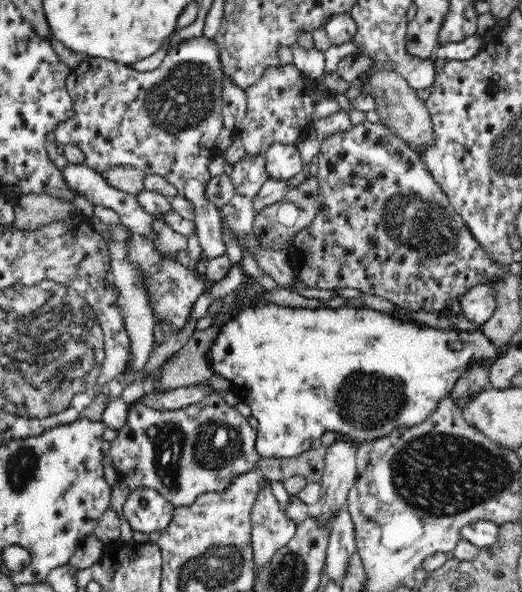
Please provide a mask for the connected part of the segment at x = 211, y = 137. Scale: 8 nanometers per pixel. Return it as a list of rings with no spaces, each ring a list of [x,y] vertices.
[[[204,34],[201,37],[194,37],[187,41],[182,41],[179,45],[169,48],[160,67],[152,70],[152,72],[137,72],[131,66],[121,64],[120,62],[116,63],[112,60],[84,55],[80,65],[74,68],[74,70],[71,70],[71,74],[68,76],[68,80],[66,80],[68,94],[72,97],[72,102],[74,103],[74,116],[70,116],[68,120],[60,122],[52,136],[58,145],[74,144],[74,146],[78,146],[84,153],[84,163],[94,170],[94,172],[101,173],[108,170],[108,168],[112,168],[112,166],[126,164],[134,168],[139,168],[145,175],[155,174],[163,176],[176,187],[178,195],[187,198],[194,205],[195,234],[198,235],[199,244],[201,245],[204,256],[207,259],[211,259],[222,256],[222,254],[226,255],[226,247],[224,247],[224,242],[222,241],[222,217],[220,209],[212,201],[208,200],[205,195],[206,183],[211,179],[207,166],[210,163],[210,158],[212,158],[212,148],[216,148],[218,134],[222,132],[223,128],[222,87],[224,87],[225,78],[218,45],[216,41],[206,38]]]

